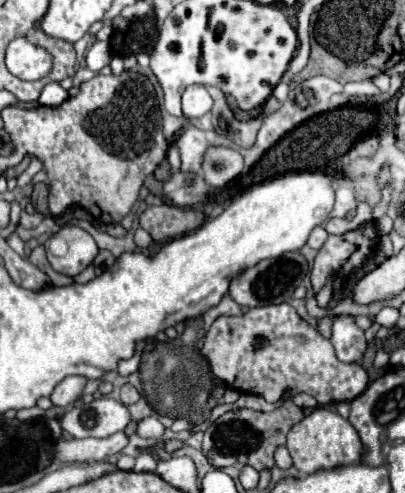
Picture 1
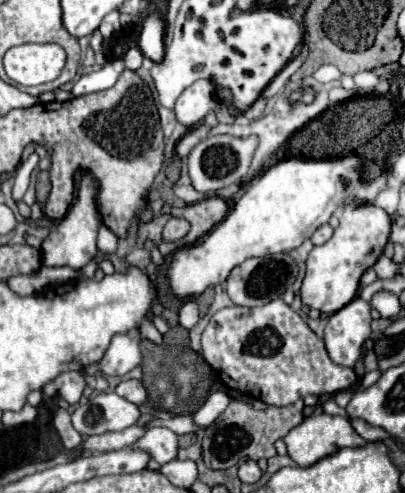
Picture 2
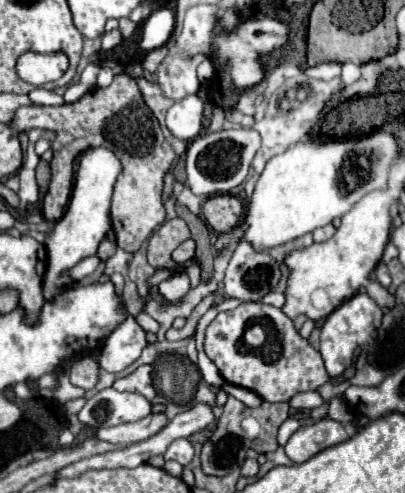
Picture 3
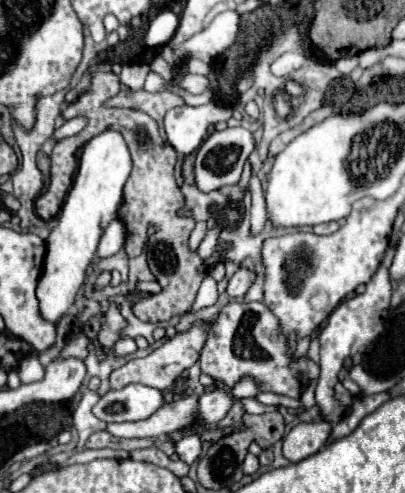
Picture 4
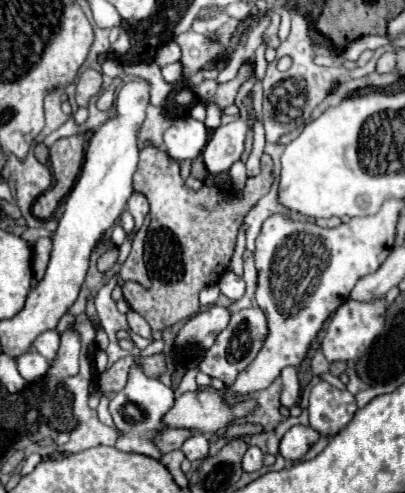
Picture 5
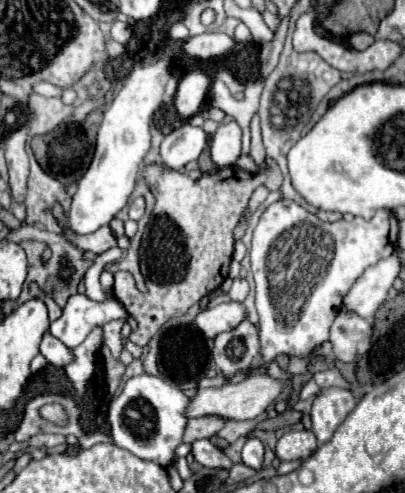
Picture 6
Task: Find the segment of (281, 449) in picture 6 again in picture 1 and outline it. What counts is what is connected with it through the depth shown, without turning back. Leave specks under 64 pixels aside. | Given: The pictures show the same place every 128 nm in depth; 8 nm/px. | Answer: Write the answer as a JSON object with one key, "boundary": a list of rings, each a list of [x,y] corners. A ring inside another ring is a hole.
{"boundary":[[[316,408],[302,422],[292,426],[286,436],[286,448],[294,460],[294,466],[302,474],[312,474],[312,472],[336,468],[342,464],[358,464],[362,462],[362,456],[364,456],[364,444],[360,442],[354,426],[340,414],[326,408]]]}

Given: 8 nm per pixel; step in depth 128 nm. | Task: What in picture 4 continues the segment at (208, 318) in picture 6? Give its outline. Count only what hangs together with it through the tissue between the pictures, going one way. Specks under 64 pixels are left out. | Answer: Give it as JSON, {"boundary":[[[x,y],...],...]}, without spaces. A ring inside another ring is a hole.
{"boundary":[[[194,322],[188,330],[184,332],[178,332],[174,338],[170,338],[168,342],[164,342],[160,348],[156,348],[152,354],[144,356],[144,358],[134,358],[134,360],[128,360],[124,366],[116,368],[112,374],[110,374],[110,388],[112,390],[120,390],[128,384],[148,384],[148,386],[154,386],[154,388],[172,388],[174,380],[184,372],[188,370],[198,358],[200,358],[200,352],[206,344],[206,336],[208,336],[208,330],[212,328],[212,322]]]}

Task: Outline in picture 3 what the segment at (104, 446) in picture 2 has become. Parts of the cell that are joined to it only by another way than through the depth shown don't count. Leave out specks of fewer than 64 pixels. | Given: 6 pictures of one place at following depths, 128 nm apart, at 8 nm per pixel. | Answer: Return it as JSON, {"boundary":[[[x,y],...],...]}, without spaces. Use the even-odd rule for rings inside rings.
{"boundary":[[[158,412],[158,414],[148,414],[146,418],[142,418],[142,420],[138,420],[138,422],[120,424],[120,426],[112,426],[112,428],[100,428],[100,430],[96,432],[96,436],[98,436],[100,440],[112,442],[112,444],[128,446],[128,444],[136,444],[136,442],[142,442],[142,440],[154,436],[154,434],[160,432],[166,424],[168,424],[166,414]]]}

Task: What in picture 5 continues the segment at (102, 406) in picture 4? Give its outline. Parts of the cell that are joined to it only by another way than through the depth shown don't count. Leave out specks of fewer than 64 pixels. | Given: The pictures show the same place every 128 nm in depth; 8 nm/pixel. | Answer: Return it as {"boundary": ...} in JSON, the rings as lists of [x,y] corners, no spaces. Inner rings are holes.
{"boundary":[[[142,372],[136,374],[128,374],[128,384],[112,396],[110,400],[110,414],[114,418],[114,426],[118,430],[118,440],[116,440],[116,448],[122,452],[136,452],[136,454],[144,454],[144,456],[152,456],[152,458],[160,458],[162,452],[156,446],[156,436],[162,434],[166,430],[164,424],[164,416],[166,412],[174,406],[174,390],[166,384],[162,384],[158,378],[150,378]]]}

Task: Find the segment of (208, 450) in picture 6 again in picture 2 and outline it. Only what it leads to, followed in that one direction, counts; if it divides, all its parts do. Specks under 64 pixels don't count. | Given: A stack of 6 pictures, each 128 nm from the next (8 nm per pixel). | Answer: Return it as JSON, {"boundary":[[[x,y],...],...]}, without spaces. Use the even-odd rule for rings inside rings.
{"boundary":[[[148,428],[148,432],[132,448],[142,448],[150,452],[158,464],[166,464],[178,458],[178,434],[168,428]]]}

